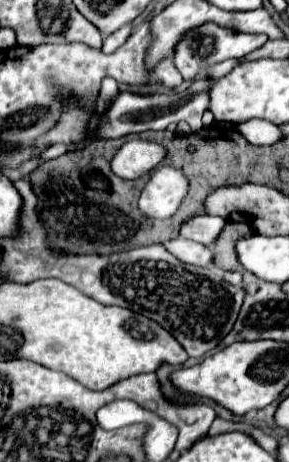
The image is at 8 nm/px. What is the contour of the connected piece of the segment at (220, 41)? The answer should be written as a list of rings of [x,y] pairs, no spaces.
[[[203,24],[203,28],[195,28],[195,32],[189,32],[179,42],[179,48],[175,48],[175,66],[179,68],[185,80],[193,80],[209,64],[217,64],[227,58],[247,56],[249,52],[259,48],[265,40],[267,40],[265,34],[245,34],[245,32],[235,32],[231,28],[223,28],[217,24]]]

